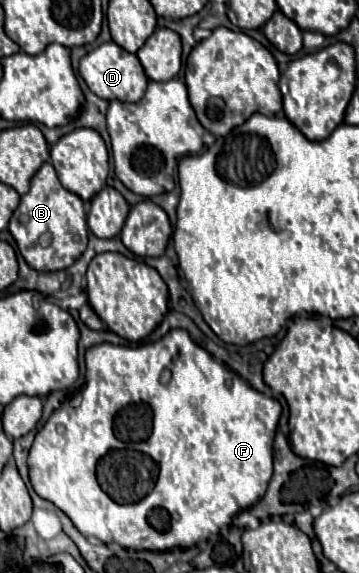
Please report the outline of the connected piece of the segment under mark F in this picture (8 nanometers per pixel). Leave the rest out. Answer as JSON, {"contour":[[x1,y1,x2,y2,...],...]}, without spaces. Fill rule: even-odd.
{"contour":[[170,330,164,338,160,338,154,344,140,344,140,346,114,346,114,344,98,344,92,346,86,352,86,382,82,388,82,404,78,408,62,404,61,408,57,409,48,422,42,426,42,430,36,434,34,444,30,448,28,454,28,470,30,470,30,484,36,490,36,494,44,500,50,500,56,508,60,508,64,514,68,514,68,518,72,518,72,524,86,536,94,536,102,542,116,542,124,548,134,548,134,550,152,550,152,552,160,552,160,550,172,550,172,548,192,548,194,544,198,544,200,540,208,538,210,534,220,532,224,526,232,524,232,518,250,508,254,502,258,502,270,482,272,476,272,442,274,442,274,432,277,431,280,419,280,402,274,398,264,396,262,392,250,388,240,376,236,376,236,372,228,370,228,366,216,362,204,348,200,348,198,344,192,342,192,338,188,336,186,330],[120,448,130,448,130,450,140,450,144,454,148,454,160,468,158,480,154,490,142,498,136,504,116,504,108,498,106,492,102,492,102,488,96,482,96,464,98,460,108,452,108,450,120,450],[154,508,166,508,172,516,172,526,168,532,158,532,154,530,146,516,150,510]]}

